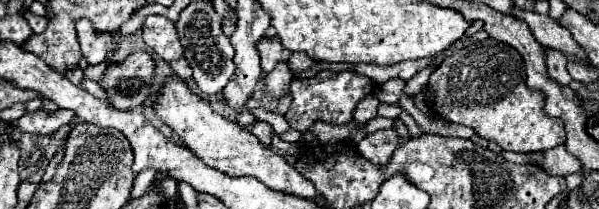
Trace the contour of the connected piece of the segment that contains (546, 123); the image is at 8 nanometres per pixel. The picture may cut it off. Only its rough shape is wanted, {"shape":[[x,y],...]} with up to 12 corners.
{"shape":[[494,38],[432,72],[434,114],[504,150],[566,140]]}

